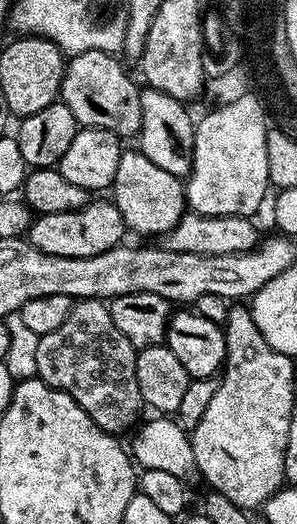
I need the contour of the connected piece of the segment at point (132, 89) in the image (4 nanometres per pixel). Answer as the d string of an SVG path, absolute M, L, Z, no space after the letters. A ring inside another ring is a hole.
M87 51L71 56L64 68L64 80L60 86L59 98L74 113L80 127L97 127L121 137L135 136L142 125L141 88L124 72L125 64L116 55L107 55L104 51Z

